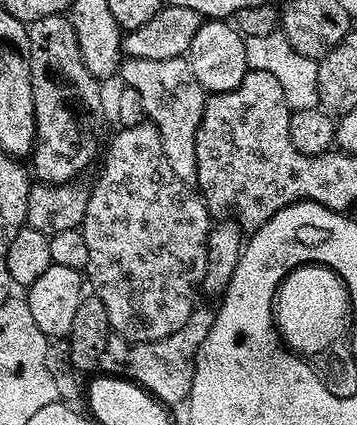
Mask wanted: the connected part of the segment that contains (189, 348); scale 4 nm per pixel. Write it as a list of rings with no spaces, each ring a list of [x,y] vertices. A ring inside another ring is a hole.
[[[198,307],[190,314],[189,321],[179,330],[175,330],[175,334],[146,344],[132,345],[128,349],[130,351],[128,375],[150,396],[166,406],[177,404],[180,400],[181,403],[188,401],[189,391],[193,385],[193,366],[197,362],[197,352],[213,325],[214,315],[212,307],[210,309]]]

